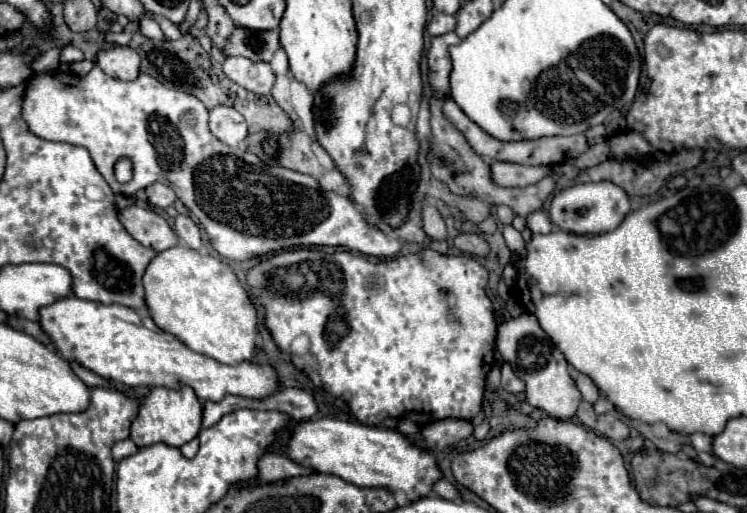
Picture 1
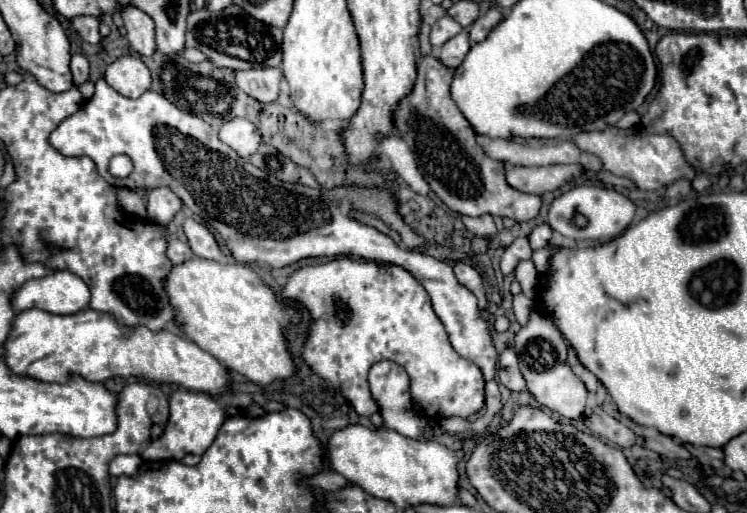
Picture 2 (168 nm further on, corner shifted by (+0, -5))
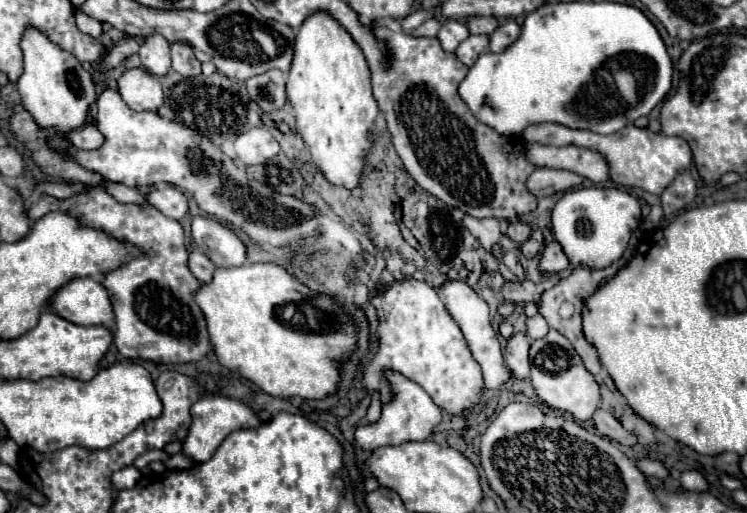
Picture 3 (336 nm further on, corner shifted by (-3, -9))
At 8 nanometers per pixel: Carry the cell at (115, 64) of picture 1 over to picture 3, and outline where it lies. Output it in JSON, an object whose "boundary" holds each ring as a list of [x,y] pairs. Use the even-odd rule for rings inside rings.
{"boundary":[[[141,67],[127,69],[119,77],[117,87],[123,101],[135,111],[147,111],[147,109],[157,111],[159,105],[163,103],[163,91],[159,79]]]}

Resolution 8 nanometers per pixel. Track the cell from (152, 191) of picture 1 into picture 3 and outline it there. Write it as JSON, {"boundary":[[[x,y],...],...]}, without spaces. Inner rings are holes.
{"boundary":[[[159,185],[147,195],[147,203],[157,207],[165,217],[171,219],[181,219],[187,213],[187,197],[177,191],[173,185]]]}

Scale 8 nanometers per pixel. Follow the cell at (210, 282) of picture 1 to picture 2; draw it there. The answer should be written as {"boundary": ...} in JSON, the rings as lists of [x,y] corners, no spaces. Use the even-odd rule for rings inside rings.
{"boundary":[[[194,257],[182,265],[174,265],[166,277],[166,289],[176,309],[176,325],[224,367],[262,387],[296,373],[284,329],[298,325],[302,311],[290,311],[288,303],[278,301],[274,289],[252,267]]]}

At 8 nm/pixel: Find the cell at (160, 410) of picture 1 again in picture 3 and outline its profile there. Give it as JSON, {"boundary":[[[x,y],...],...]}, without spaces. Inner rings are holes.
{"boundary":[[[211,395],[211,397],[203,397],[199,401],[195,401],[191,405],[191,425],[189,425],[189,433],[183,439],[183,453],[187,457],[191,457],[197,463],[203,463],[207,459],[213,457],[213,453],[217,451],[217,447],[223,443],[223,439],[237,431],[237,429],[245,429],[245,427],[257,427],[263,421],[241,401],[237,399],[229,399],[223,395]]]}

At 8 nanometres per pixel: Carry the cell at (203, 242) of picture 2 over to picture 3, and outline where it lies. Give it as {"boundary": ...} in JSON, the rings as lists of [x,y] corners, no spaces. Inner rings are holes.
{"boundary":[[[193,217],[191,235],[201,253],[217,267],[237,267],[245,263],[245,245],[241,239],[209,217]]]}

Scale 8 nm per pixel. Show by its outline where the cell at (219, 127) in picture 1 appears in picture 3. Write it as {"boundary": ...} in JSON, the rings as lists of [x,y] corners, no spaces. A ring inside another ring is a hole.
{"boundary":[[[253,127],[235,139],[235,153],[245,165],[259,165],[279,153],[279,143],[263,127]]]}

